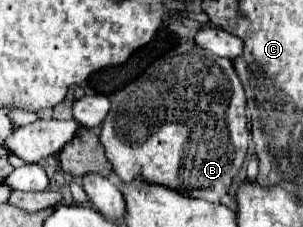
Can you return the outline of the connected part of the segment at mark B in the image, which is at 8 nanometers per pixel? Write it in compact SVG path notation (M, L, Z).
M185 43L153 61L143 75L111 95L111 109L101 125L99 141L105 147L105 155L113 165L113 171L123 183L129 185L141 177L141 181L171 187L185 197L219 203L221 197L227 195L233 177L239 173L245 161L249 137L251 133L247 129L245 117L245 93L235 73L233 61L217 57L197 45Z

